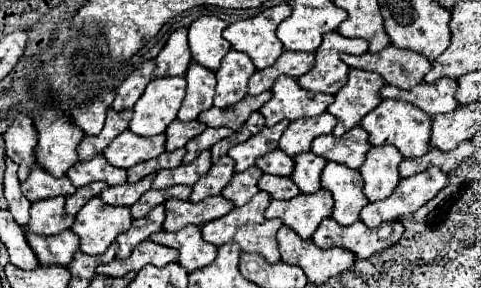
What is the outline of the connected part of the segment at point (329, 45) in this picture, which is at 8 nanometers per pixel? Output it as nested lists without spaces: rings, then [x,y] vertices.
[[[326,33],[324,39],[322,39],[322,45],[316,49],[316,65],[298,79],[298,85],[310,93],[336,93],[348,79],[348,65],[342,63],[340,55],[342,53],[366,53],[368,51],[368,43],[364,39],[348,39],[348,37],[342,37],[340,33]]]

